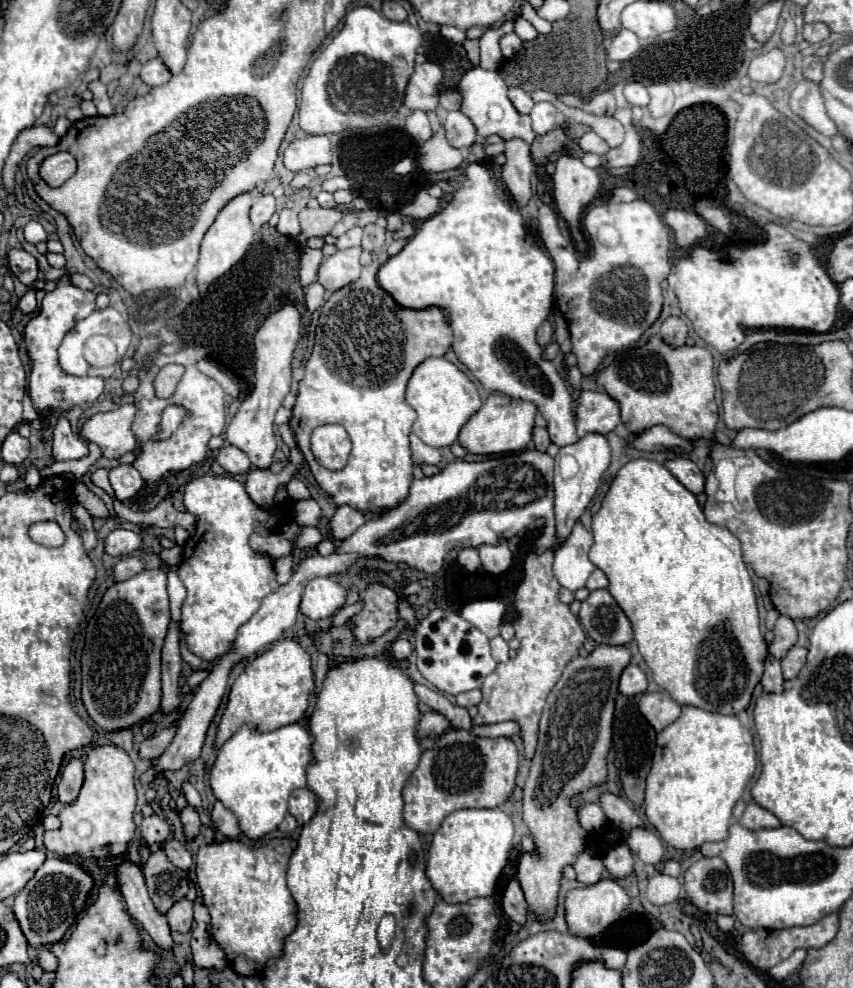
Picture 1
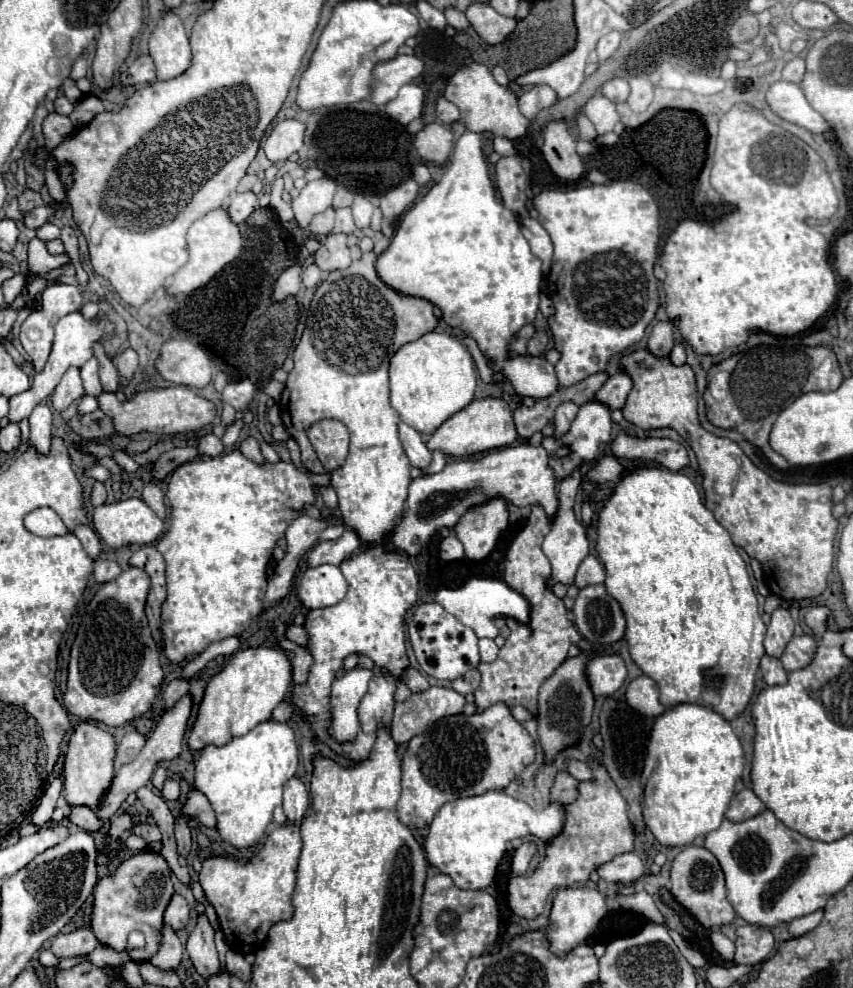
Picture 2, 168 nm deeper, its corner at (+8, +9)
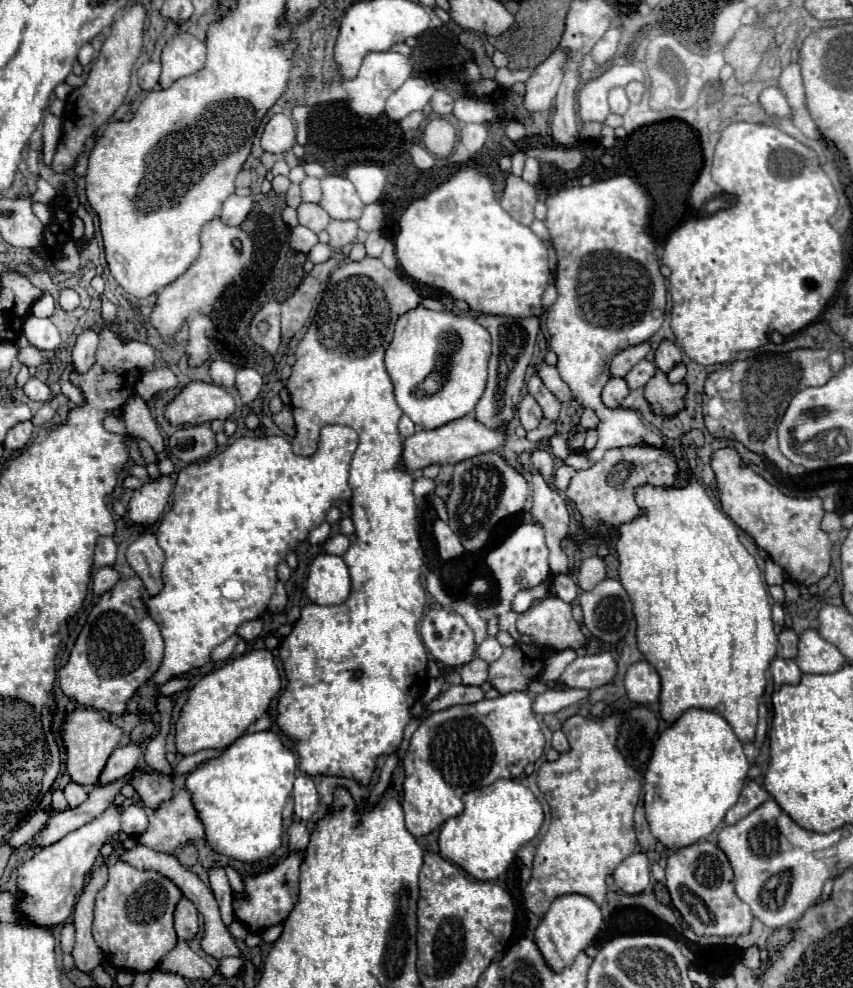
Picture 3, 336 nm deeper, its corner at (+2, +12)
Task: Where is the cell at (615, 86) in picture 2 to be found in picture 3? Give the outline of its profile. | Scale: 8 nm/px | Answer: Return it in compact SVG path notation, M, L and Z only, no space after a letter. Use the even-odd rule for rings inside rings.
M614 88L610 92L610 110L618 116L624 116L626 110L628 110L628 98L626 98L626 92L624 88Z

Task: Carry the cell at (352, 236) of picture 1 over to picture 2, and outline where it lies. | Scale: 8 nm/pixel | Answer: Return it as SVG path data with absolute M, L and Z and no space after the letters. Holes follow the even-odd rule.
M338 209L336 211L336 223L334 223L334 229L332 233L354 233L356 231L356 225L354 225L354 219L352 219L352 213L350 209Z

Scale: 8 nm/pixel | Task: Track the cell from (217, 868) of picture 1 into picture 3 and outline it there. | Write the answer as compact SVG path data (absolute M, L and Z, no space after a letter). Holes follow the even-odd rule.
M294 822L288 830L290 834L290 854L284 862L280 862L276 868L262 872L258 876L250 876L244 878L244 886L246 886L246 894L248 898L240 900L234 898L234 916L244 922L248 926L250 932L264 932L268 926L280 924L288 918L290 910L294 908L296 900L298 900L298 876L300 876L300 864L304 860L306 854L306 846L310 842L310 834L306 830L306 826L302 822Z

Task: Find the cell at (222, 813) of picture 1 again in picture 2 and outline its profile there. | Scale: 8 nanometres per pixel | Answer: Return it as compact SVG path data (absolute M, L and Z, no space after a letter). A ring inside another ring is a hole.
M194 791L188 795L186 805L182 807L180 813L198 819L206 827L216 827L216 813L214 813L210 801L206 799L206 795L202 795L200 791Z

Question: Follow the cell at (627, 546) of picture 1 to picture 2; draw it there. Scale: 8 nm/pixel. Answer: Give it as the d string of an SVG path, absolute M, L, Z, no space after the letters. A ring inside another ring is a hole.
M638 465L632 471L624 473L620 483L616 483L616 487L612 489L612 495L604 501L602 511L598 513L596 551L598 551L600 561L604 563L604 569L606 569L606 581L604 581L606 589L620 603L620 607L624 611L624 617L626 617L626 641L628 641L630 657L644 671L644 675L650 675L650 679L654 679L658 683L660 701L666 707L672 707L672 705L678 705L678 703L698 703L698 705L714 709L716 713L726 717L728 721L734 719L736 715L740 715L746 709L746 705L748 705L748 701L752 699L752 693L754 693L758 663L760 663L760 657L764 655L762 641L764 641L766 625L762 623L762 619L758 615L758 601L756 601L756 593L752 589L748 571L746 571L746 563L742 561L740 553L736 551L736 547L730 539L730 533L704 507L696 485L686 475L668 471L666 467Z

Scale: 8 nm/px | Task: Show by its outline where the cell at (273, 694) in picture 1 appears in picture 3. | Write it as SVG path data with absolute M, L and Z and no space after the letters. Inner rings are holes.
M254 650L226 666L202 676L192 688L176 722L178 754L194 754L206 748L228 748L244 730L266 714L272 698L280 692L280 676L270 650Z

